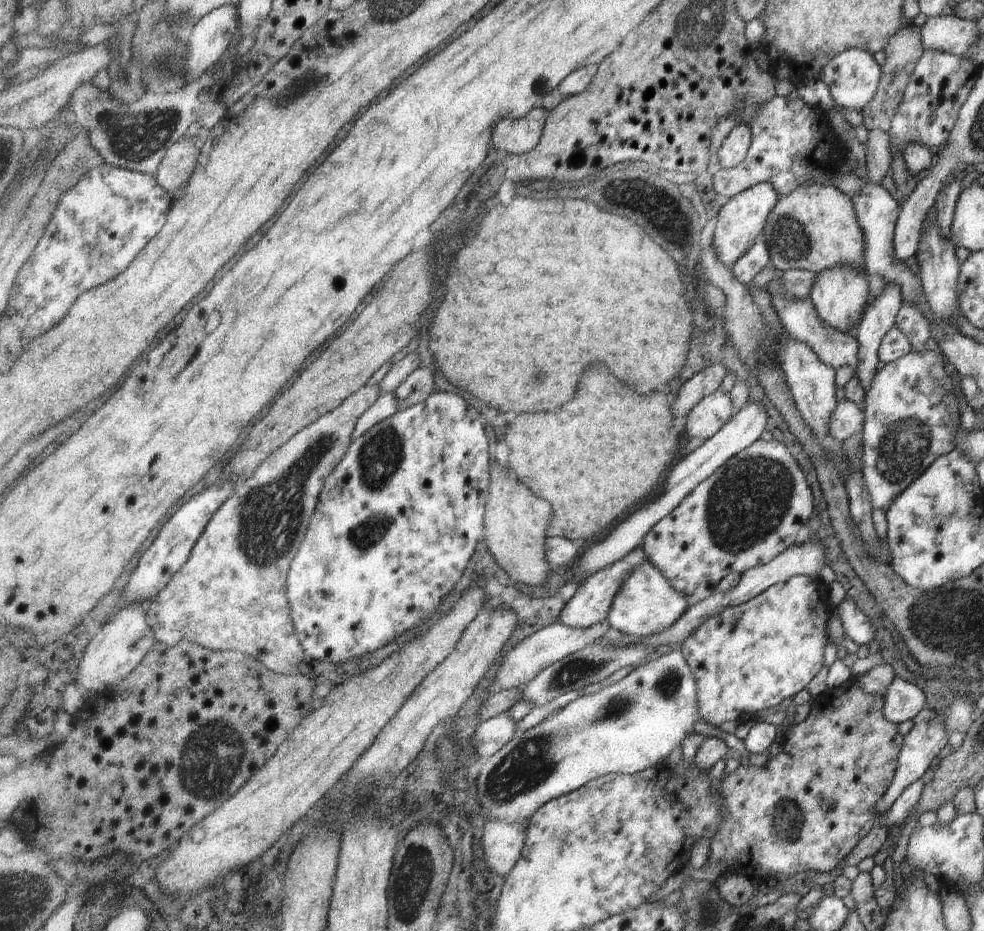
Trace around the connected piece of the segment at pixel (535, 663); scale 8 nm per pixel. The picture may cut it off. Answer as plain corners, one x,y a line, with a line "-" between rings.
603,620
600,624
595,624
590,628
571,628
563,622
557,622
539,630
539,632
529,636
527,640
523,640
506,654
503,666
498,664
494,675
490,677
492,679
492,687
490,688
494,693
519,688
519,686
525,688
531,680
541,675
541,672
547,670
549,666
553,666
553,664
564,660
567,656
571,656
571,654
575,654
605,638
605,634
609,632
609,627
611,627
609,620

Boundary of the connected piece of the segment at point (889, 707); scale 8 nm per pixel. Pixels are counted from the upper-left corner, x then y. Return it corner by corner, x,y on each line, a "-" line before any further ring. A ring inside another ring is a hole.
895,677
883,698
883,718
892,724
912,720
926,708
923,692
910,683

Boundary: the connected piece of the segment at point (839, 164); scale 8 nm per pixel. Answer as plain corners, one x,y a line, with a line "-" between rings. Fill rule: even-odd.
776,95
773,100
761,105
761,110
752,118
750,127
753,134
752,147
746,160
735,168
713,173
713,190
727,201
765,182
771,182
780,195
785,196
802,186
827,186
830,183
829,174
847,172
855,175
853,170
856,162
848,161
844,156
845,143
835,136
827,115
821,108
813,108
799,98
789,100
-
831,150
840,153
837,160
829,158

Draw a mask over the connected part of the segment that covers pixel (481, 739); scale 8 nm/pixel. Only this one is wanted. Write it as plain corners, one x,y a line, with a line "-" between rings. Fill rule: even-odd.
506,712
499,714
483,723
478,723
476,733
472,738
472,746
476,754
480,756
496,756
511,740
514,740
518,732
517,721
513,721

